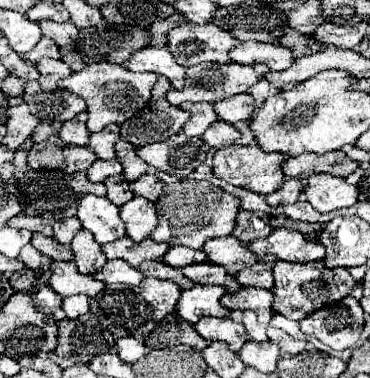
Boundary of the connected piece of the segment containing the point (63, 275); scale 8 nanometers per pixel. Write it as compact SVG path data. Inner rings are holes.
M52 262L50 264L52 276L48 284L62 296L70 294L86 294L96 296L104 290L104 284L94 280L94 276L82 276L78 268L74 268L74 262Z

